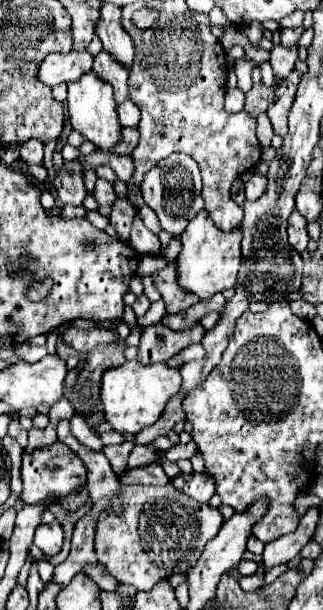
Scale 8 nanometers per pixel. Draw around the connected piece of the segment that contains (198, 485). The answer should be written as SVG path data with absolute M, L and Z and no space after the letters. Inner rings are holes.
M197 471L179 473L173 479L173 483L177 489L185 491L189 497L193 497L199 503L207 503L215 493L215 479L207 471L203 471L203 473L197 473Z

